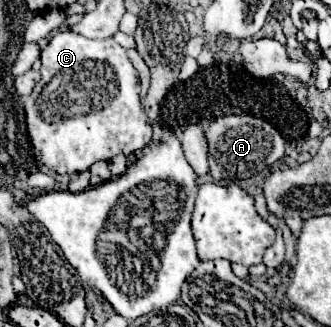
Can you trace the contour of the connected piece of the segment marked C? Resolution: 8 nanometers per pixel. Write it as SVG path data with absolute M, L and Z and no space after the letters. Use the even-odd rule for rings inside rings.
M60 29L42 49L42 79L24 101L28 135L40 161L56 173L80 173L94 161L140 151L152 135L140 107L138 71L114 39L98 41ZM124 97L124 99L122 99Z

